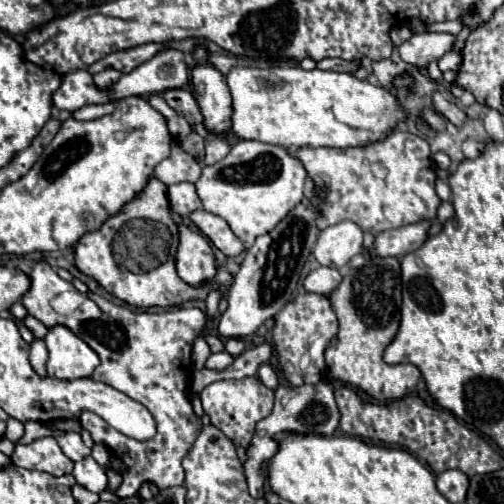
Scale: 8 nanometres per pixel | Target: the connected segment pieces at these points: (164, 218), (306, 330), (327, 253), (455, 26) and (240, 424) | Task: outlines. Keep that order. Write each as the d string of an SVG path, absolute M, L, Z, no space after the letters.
M151 177L149 193L137 195L117 215L109 217L101 229L85 233L73 247L75 267L93 277L107 293L125 301L131 307L173 307L191 299L199 299L209 292L233 283L233 275L224 268L217 268L213 280L199 287L187 285L175 273L177 225L169 211L167 187Z
M301 293L297 295L297 299L293 299L283 307L283 311L275 317L273 345L275 351L279 353L283 373L291 385L303 385L303 383L315 385L323 379L325 373L323 351L335 333L337 333L335 313L325 295Z
M355 221L335 223L319 233L313 257L319 265L341 269L363 249L363 229Z
M459 19L443 21L443 23L427 23L425 25L427 33L451 33L451 35L457 35L461 29L463 29L463 25L459 25Z
M245 377L245 379L225 379L215 381L207 385L201 391L201 403L205 413L209 415L211 423L221 429L233 443L241 445L243 449L251 447L251 439L255 435L255 425L267 417L273 409L273 391L265 387L257 377Z

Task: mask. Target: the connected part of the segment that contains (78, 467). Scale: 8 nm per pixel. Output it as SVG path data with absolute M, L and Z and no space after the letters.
M91 455L85 457L83 461L75 463L73 477L77 479L79 485L83 485L85 489L89 489L93 493L101 493L103 489L107 489L107 475Z

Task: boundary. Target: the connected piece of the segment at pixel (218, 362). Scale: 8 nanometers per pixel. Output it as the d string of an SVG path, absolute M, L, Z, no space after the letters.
M226 351L223 353L212 353L205 363L205 367L208 369L225 369L233 362L234 358Z

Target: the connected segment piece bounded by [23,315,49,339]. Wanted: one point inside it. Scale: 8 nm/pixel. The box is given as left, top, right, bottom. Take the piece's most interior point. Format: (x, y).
(34, 325)

